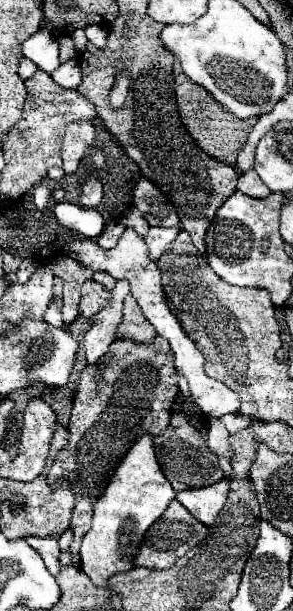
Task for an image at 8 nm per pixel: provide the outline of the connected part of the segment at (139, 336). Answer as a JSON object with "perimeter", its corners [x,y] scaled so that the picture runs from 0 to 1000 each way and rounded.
{"perimeter":[[[430,488],[423,520],[403,534],[403,553],[457,553],[457,560],[515,560],[532,550],[532,540],[478,511],[464,491]]]}

